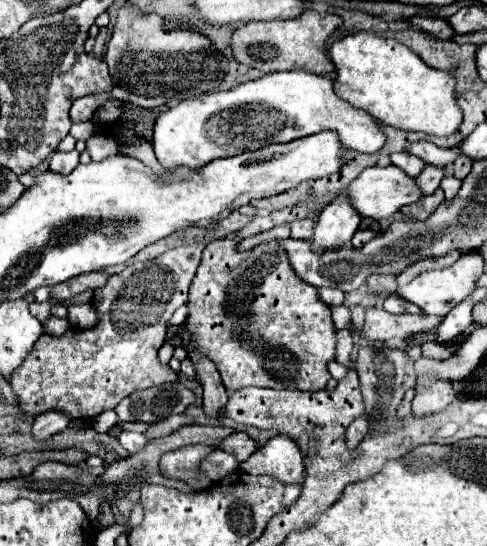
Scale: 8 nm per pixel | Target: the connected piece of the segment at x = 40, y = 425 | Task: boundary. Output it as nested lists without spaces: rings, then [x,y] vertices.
[[[44,412],[40,414],[36,420],[34,420],[34,426],[32,426],[32,436],[36,440],[48,440],[50,436],[58,434],[60,430],[64,430],[68,426],[68,418],[62,414],[62,412]]]

